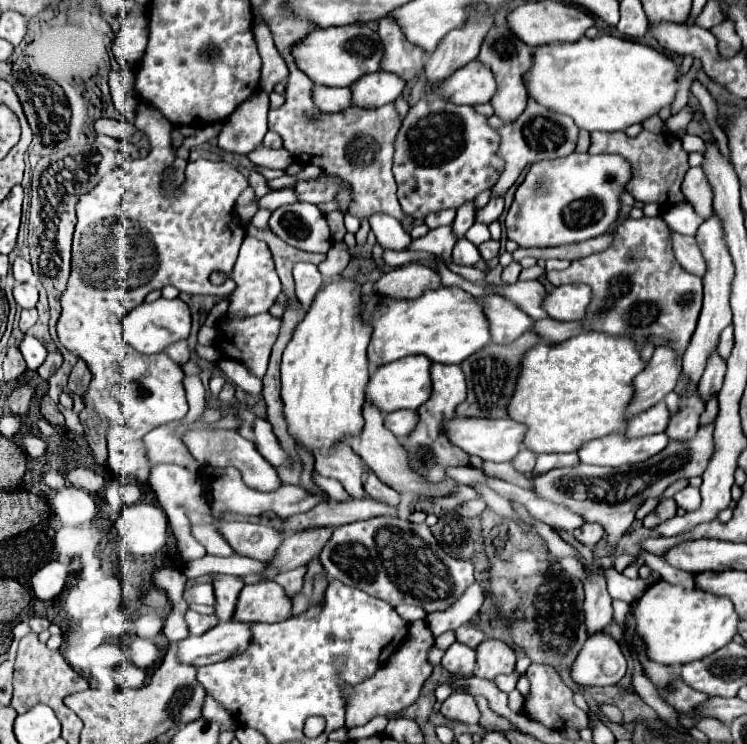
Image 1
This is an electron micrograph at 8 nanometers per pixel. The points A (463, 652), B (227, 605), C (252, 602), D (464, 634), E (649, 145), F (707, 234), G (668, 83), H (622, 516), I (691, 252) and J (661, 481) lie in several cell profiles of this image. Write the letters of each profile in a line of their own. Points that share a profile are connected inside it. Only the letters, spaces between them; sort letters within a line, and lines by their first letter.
A
B
C
D
E
F
G
H J
I

